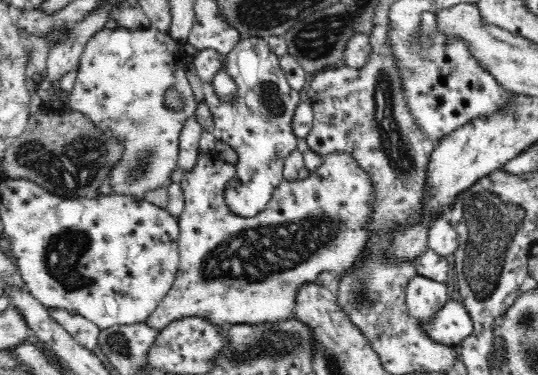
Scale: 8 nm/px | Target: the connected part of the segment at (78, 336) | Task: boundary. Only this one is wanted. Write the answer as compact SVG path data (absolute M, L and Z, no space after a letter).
M54 309L49 313L74 337L78 344L96 351L98 336L101 331L96 324L84 319L83 316L72 315L72 313L60 309Z

